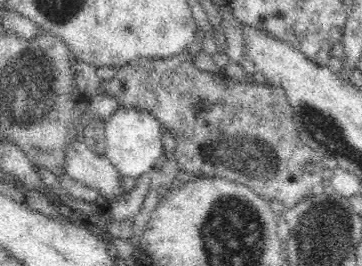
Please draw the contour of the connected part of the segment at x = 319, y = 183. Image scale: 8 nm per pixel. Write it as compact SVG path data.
M190 49L185 52L177 53L175 56L162 59L139 59L133 61L131 64L123 67L119 70L119 74L106 83L101 81L96 90L98 96L111 96L116 99L116 102L120 104L120 108L135 108L140 112L149 112L154 118L161 124L167 131L171 131L175 140L175 152L173 157L176 160L177 171L181 171L187 174L193 174L197 178L223 178L236 184L241 184L251 191L256 192L259 196L263 197L267 202L278 202L283 206L283 210L292 209L294 206L301 205L310 206L311 202L319 198L324 198L328 194L323 186L325 177L327 176L327 170L324 167L324 156L312 150L309 146L306 146L301 140L296 126L292 120L292 109L286 98L285 91L279 87L273 87L269 84L259 85L252 82L250 79L243 80L241 82L232 81L224 72L220 70L216 73L209 71L201 71L195 67L192 57L196 49Z

